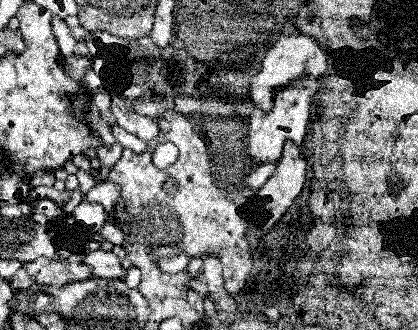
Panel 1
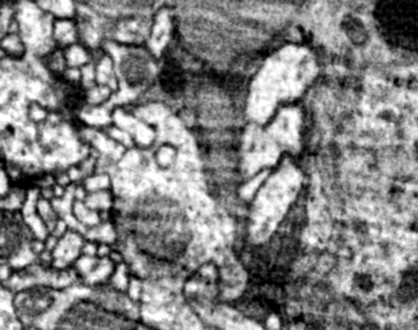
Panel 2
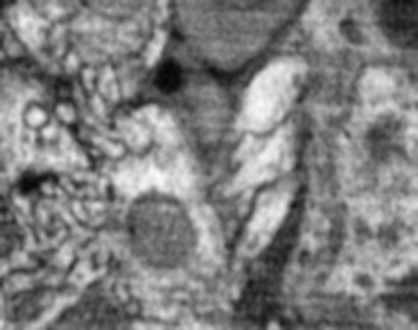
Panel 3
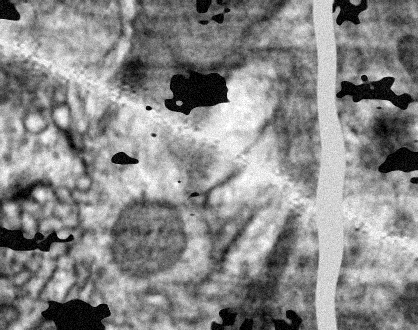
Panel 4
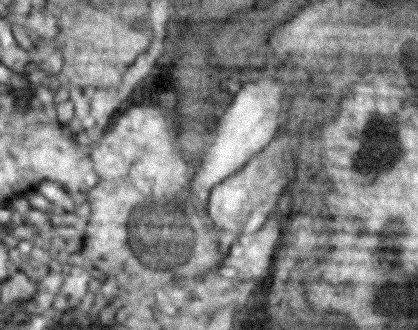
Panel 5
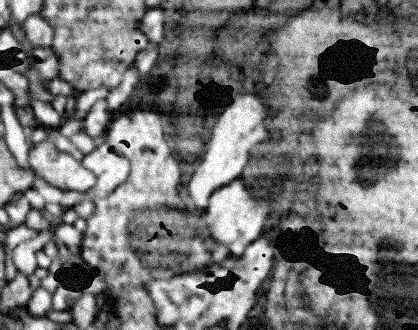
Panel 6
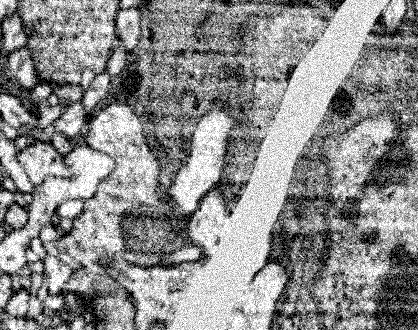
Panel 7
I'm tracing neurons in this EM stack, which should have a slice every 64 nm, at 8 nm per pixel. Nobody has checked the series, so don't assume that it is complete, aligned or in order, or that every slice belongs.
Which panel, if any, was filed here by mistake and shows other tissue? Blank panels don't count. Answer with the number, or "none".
none

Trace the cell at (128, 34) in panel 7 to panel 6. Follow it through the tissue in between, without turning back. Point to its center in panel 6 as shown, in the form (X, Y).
(155, 22)

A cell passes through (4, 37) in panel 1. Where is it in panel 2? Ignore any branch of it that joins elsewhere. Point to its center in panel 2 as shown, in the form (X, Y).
(12, 44)

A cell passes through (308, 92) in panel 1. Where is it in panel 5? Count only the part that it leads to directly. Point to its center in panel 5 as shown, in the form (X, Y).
(240, 204)

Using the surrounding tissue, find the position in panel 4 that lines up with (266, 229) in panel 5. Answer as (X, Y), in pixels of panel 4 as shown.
(266, 233)

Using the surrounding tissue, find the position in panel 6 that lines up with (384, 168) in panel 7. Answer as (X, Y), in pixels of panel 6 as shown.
(366, 159)

